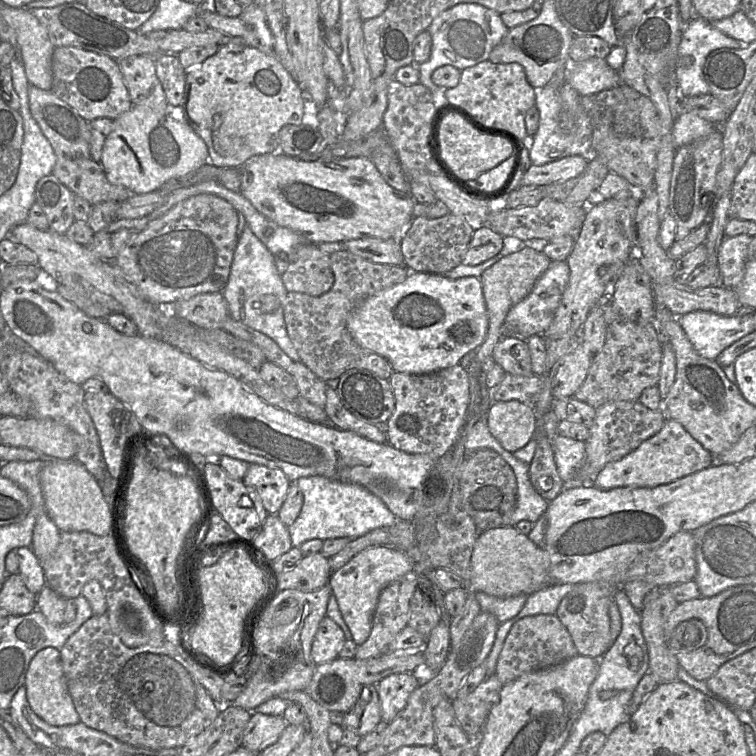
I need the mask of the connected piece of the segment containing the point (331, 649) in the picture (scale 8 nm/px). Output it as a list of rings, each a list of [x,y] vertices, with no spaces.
[[[325,616],[312,641],[310,654],[313,662],[318,665],[336,659],[345,640],[338,624]]]

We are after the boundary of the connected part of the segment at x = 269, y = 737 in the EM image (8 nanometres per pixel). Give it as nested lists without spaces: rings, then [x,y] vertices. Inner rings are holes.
[[[252,712],[244,729],[241,746],[260,754],[279,739],[287,725],[283,716]]]

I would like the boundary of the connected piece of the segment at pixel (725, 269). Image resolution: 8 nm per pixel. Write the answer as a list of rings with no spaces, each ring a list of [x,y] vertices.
[[[745,234],[723,239],[718,252],[718,267],[722,286],[735,289],[742,281],[751,240],[752,237]]]

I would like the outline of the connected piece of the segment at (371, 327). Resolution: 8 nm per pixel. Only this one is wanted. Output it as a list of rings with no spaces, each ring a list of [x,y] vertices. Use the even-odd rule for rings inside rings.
[[[410,271],[404,282],[367,298],[347,320],[347,328],[359,346],[385,358],[394,372],[417,375],[459,364],[465,354],[484,342],[488,324],[480,278],[453,280]]]

